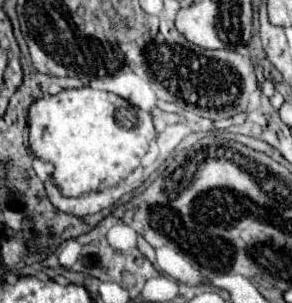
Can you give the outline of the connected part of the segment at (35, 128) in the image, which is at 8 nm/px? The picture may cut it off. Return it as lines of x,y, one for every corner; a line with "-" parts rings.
89,86
77,90
63,90
55,96
45,94
29,108
29,148
35,156
55,166
53,182
65,196
81,196
91,190
103,190
107,186
123,182
141,164
141,158
147,154
153,138
155,126
149,112
133,106
117,94
93,90

